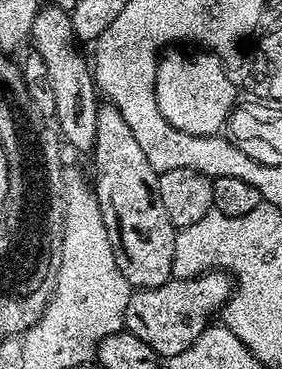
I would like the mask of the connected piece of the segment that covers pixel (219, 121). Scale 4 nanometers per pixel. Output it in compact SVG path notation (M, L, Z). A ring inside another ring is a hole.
M206 52L198 53L202 54L188 56L167 53L159 59L157 82L154 85L157 106L164 118L178 131L213 137L221 131L221 126L223 129L233 109L234 99L226 91L227 69L221 59Z

